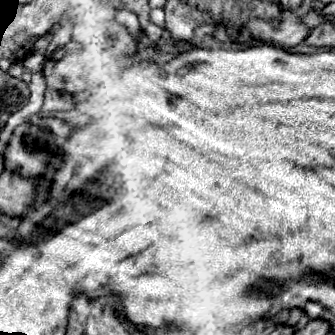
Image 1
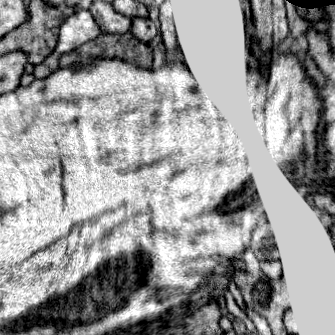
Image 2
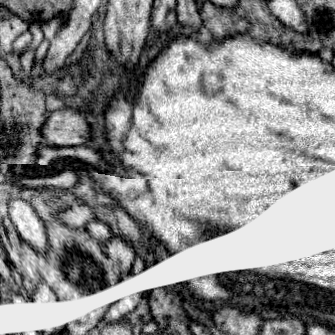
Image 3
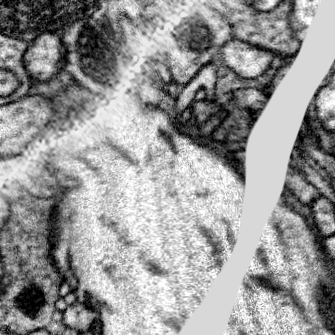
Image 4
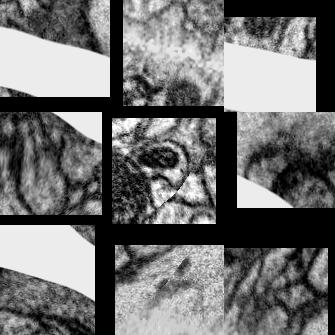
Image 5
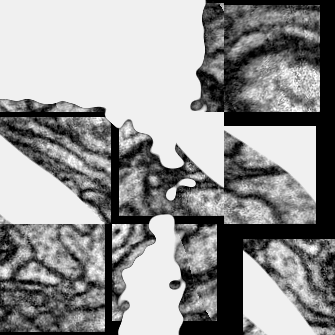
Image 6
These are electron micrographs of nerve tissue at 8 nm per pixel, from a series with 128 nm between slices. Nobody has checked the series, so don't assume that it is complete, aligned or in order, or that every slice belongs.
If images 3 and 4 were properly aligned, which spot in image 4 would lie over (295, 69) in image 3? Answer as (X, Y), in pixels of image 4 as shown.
(60, 265)

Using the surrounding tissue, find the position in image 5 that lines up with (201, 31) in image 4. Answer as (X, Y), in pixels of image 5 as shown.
(177, 85)

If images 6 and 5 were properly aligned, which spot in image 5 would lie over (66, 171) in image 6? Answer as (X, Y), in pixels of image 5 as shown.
(270, 306)

